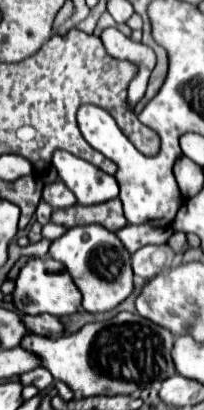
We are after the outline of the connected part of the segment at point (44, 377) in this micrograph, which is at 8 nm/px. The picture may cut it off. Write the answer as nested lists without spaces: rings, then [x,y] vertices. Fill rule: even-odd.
[[[35,368],[31,372],[27,372],[25,376],[21,376],[21,382],[27,386],[27,384],[35,384],[39,390],[47,388],[51,382],[53,382],[53,376],[47,368]]]

